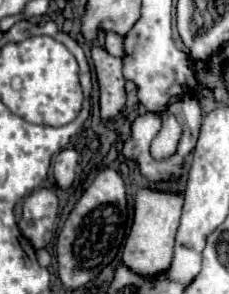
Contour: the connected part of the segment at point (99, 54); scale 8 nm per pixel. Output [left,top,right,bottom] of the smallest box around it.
[92,45,126,121]

